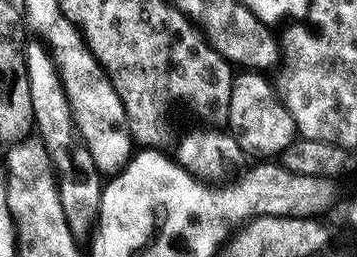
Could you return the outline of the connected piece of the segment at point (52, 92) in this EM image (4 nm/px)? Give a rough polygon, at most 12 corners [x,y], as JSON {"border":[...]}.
{"border":[[23,50],[35,131],[73,235],[97,225],[103,176],[77,133],[57,67]]}

